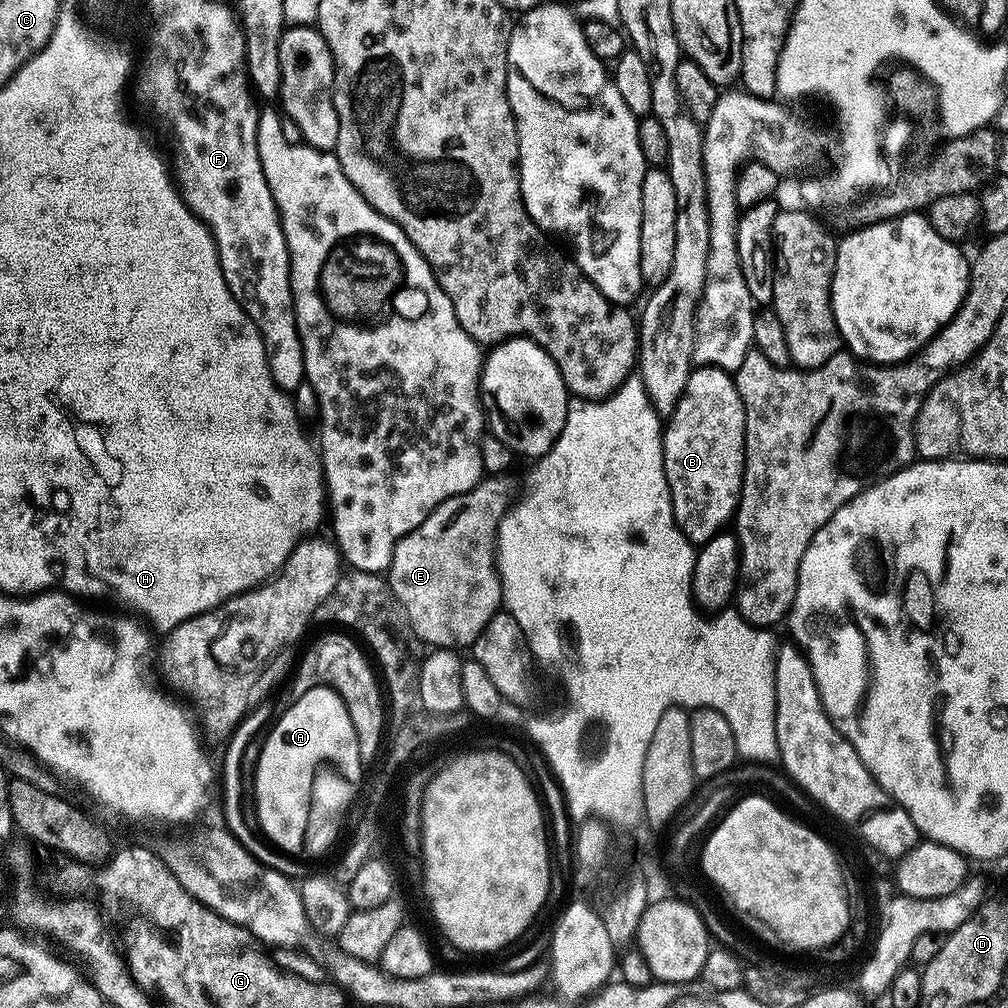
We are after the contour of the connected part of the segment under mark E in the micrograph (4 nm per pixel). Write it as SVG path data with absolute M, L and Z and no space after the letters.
M507 475L498 477L485 477L478 484L472 487L466 494L458 494L454 498L446 498L446 502L442 502L433 510L426 518L426 522L422 522L422 526L418 526L414 530L410 530L410 534L406 534L394 546L394 554L392 561L386 569L386 579L394 590L394 594L398 598L398 602L402 602L402 606L406 610L406 614L412 623L414 634L425 645L431 646L433 649L447 648L449 650L471 649L473 642L478 638L478 634L482 634L482 630L486 626L486 622L490 622L490 618L494 618L497 612L502 608L502 593L500 590L500 573L498 571L498 543L500 524L502 518L510 510L512 499L510 498L516 492L515 484Z

